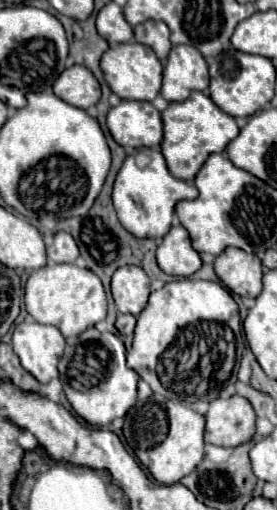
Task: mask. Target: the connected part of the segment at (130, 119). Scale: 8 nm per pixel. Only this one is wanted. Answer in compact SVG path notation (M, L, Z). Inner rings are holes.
M123 100L107 114L107 128L121 146L151 148L163 140L161 112L151 102Z

